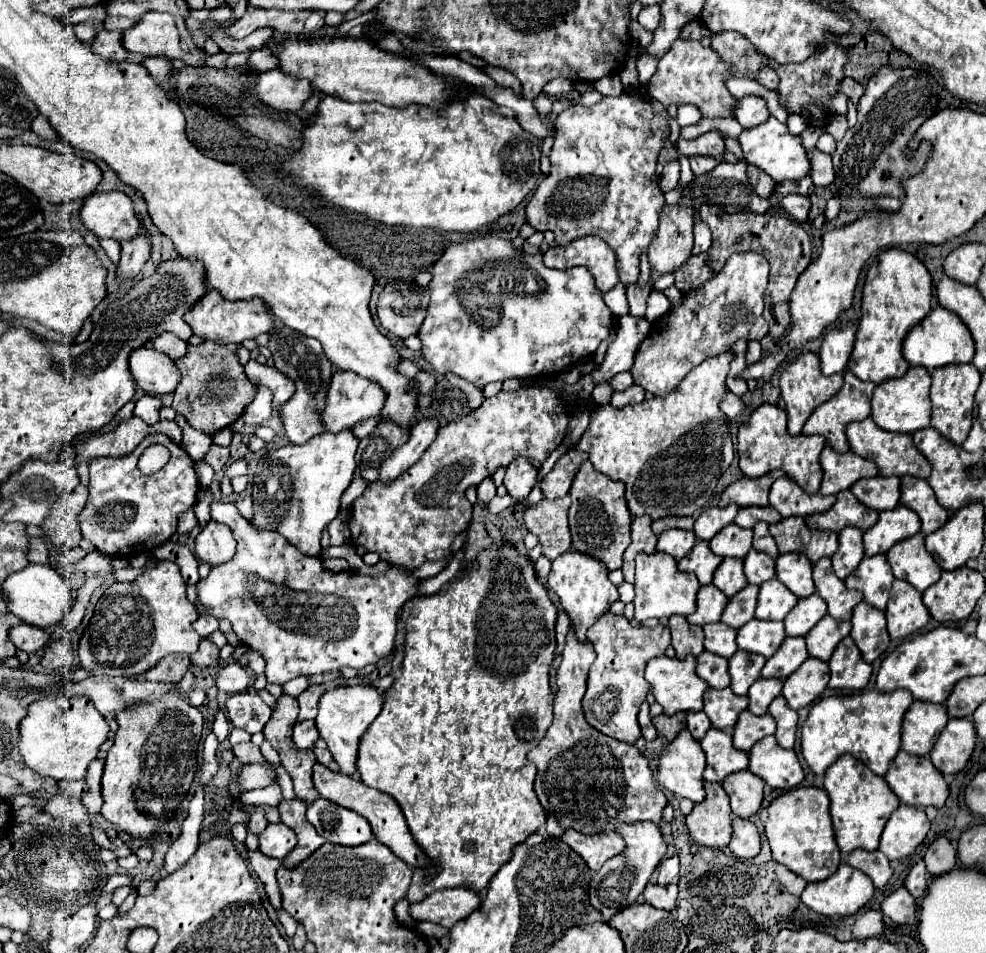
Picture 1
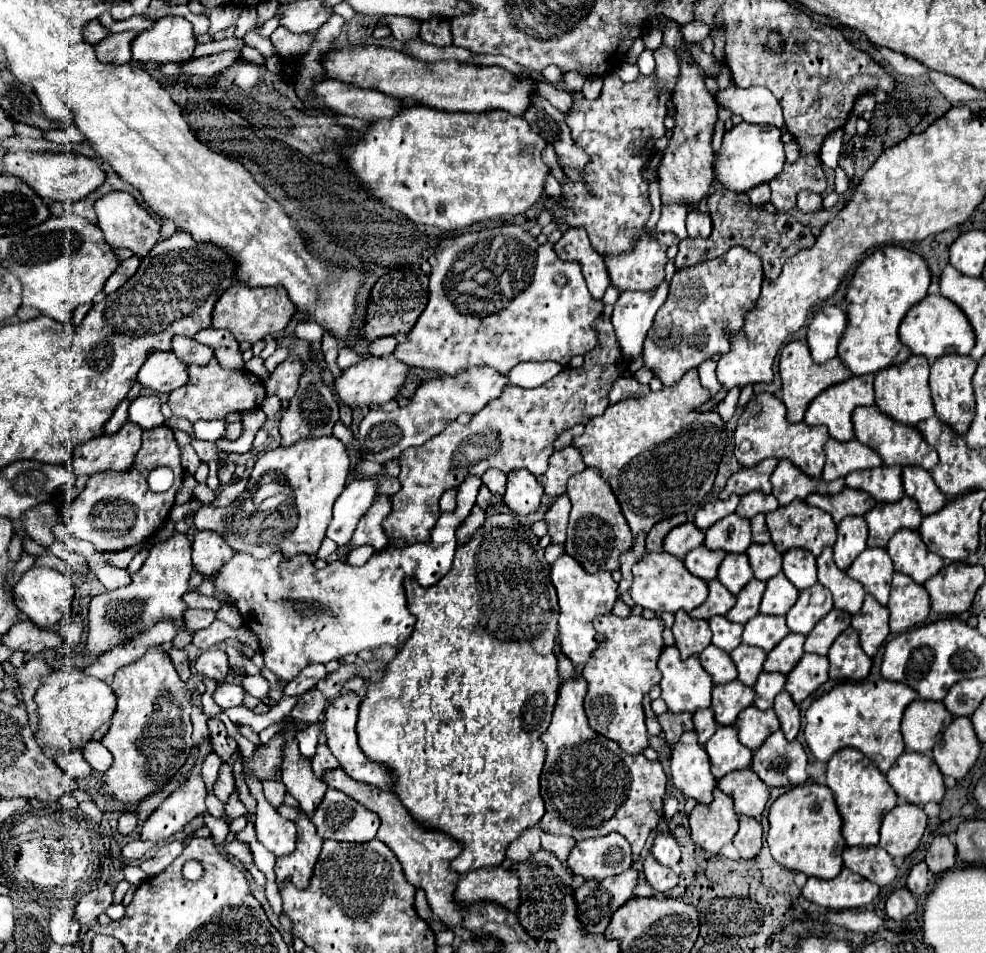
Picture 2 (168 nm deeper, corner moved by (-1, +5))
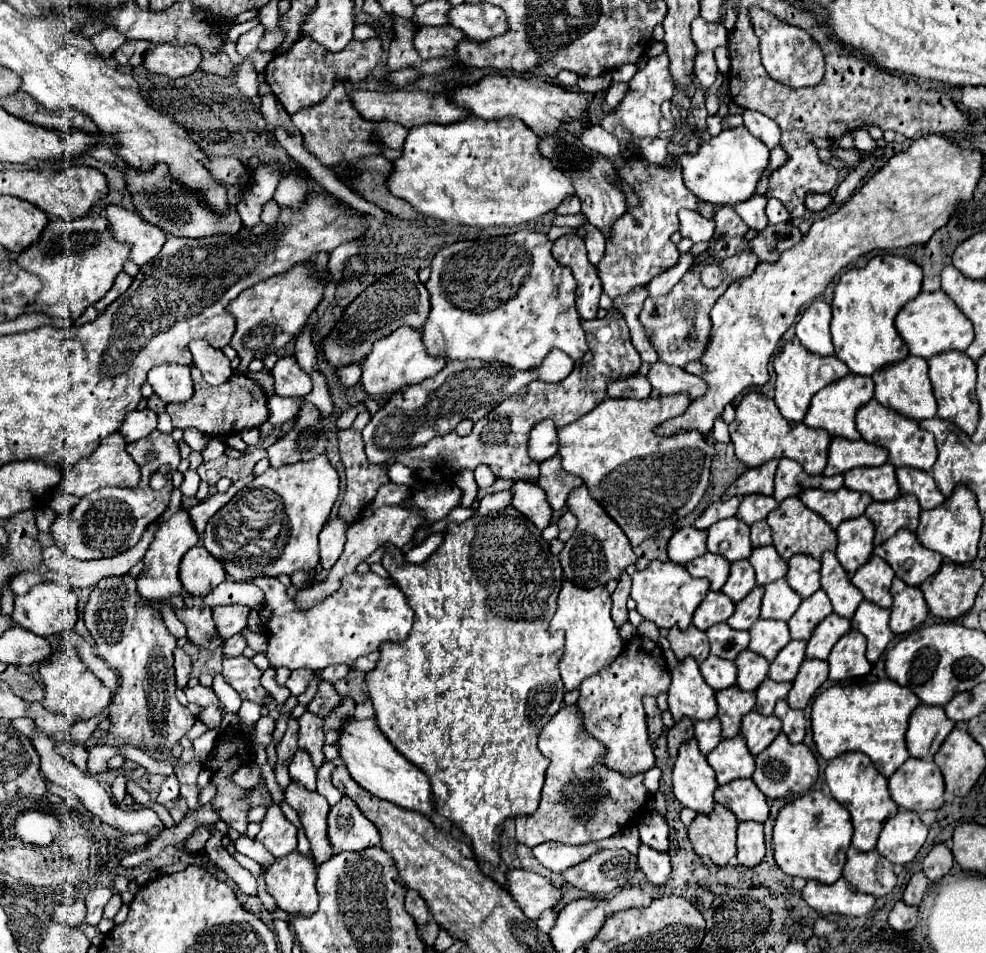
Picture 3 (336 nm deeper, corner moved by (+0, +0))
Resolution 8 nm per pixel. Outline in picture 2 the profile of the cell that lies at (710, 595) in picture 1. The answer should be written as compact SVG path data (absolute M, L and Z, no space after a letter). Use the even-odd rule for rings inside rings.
M711 580L707 600L701 606L697 606L695 610L691 610L689 616L709 620L711 616L717 616L717 614L725 616L733 606L735 606L735 596L719 580Z

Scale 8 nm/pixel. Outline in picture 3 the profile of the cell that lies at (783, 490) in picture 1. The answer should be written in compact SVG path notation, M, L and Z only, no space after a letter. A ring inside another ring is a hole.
M780 459L776 479L774 479L774 499L780 503L786 497L796 497L804 489L824 489L824 491L838 491L844 487L844 477L826 477L826 475L816 475L810 477L804 473L800 463L792 459Z

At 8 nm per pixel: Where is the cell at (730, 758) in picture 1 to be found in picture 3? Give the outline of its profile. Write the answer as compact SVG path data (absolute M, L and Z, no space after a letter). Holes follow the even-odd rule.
M742 735L722 739L716 749L708 753L706 759L716 771L718 785L726 785L734 779L750 777L754 773L754 757L748 751Z

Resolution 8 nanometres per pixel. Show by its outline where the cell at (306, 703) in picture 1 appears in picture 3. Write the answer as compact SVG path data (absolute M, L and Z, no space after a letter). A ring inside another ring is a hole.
M306 711L298 719L298 723L300 723L300 729L298 729L298 733L300 733L298 747L304 747L312 755L316 767L320 767L320 763L324 763L324 755L322 755L322 745L324 745L322 717L316 715L316 713Z

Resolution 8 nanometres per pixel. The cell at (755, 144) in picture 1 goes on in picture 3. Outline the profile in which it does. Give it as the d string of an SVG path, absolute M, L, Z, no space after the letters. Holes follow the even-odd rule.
M744 125L724 129L720 135L704 141L696 155L680 157L686 187L702 201L714 205L738 205L756 195L756 185L770 161L770 149L754 137Z

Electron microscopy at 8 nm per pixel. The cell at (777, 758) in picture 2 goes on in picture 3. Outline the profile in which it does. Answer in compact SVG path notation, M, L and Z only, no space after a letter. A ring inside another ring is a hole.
M780 733L770 743L770 747L764 749L756 757L756 771L752 775L758 789L770 799L788 797L788 795L802 795L814 785L816 777L818 777L818 763L814 759L812 751L804 743L798 743L798 745L788 743L788 737L784 733Z

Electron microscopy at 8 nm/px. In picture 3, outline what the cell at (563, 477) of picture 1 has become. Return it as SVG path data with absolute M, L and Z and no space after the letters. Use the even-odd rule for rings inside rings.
M554 455L540 463L540 479L538 485L546 491L548 503L552 509L562 509L566 505L566 497L572 489L582 485L580 477L568 475L562 469L560 455Z

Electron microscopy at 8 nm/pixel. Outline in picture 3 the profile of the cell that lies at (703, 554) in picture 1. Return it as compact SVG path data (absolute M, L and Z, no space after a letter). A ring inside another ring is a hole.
M704 553L696 559L692 559L690 563L686 563L684 567L690 571L692 577L708 579L712 591L720 591L720 587L728 579L728 571L730 571L728 559L724 559L722 555L712 555L712 553Z

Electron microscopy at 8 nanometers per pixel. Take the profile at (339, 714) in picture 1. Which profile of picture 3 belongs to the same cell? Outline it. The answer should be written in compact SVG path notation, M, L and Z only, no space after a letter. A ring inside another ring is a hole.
M348 719L340 729L338 751L352 779L372 795L422 815L430 815L434 811L428 777L388 743L374 719Z

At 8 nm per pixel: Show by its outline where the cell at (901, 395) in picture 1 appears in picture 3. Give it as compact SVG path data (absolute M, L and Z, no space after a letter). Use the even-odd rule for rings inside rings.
M908 355L908 359L876 371L876 375L872 375L872 379L876 383L874 399L880 405L884 405L908 419L914 419L914 421L936 417L936 401L934 401L932 385L928 379L928 363L922 357Z

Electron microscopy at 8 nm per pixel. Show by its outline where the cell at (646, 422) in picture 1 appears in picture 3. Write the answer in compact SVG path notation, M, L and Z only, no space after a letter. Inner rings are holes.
M686 393L648 397L644 401L634 399L604 399L594 411L580 417L576 423L558 429L562 469L578 475L588 485L592 497L606 509L606 513L620 525L630 539L632 547L640 545L646 537L654 535L666 525L686 517L704 497L710 479L710 463L716 455L714 443L700 431L678 431L676 435L656 435L656 427L664 421L678 417L690 405Z

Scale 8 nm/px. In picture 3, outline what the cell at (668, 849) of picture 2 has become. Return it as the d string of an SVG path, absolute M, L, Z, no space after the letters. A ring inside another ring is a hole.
M648 811L644 815L644 819L638 823L638 831L640 831L640 841L656 851L668 853L670 849L670 841L668 841L668 823L666 819L658 813L658 811Z

